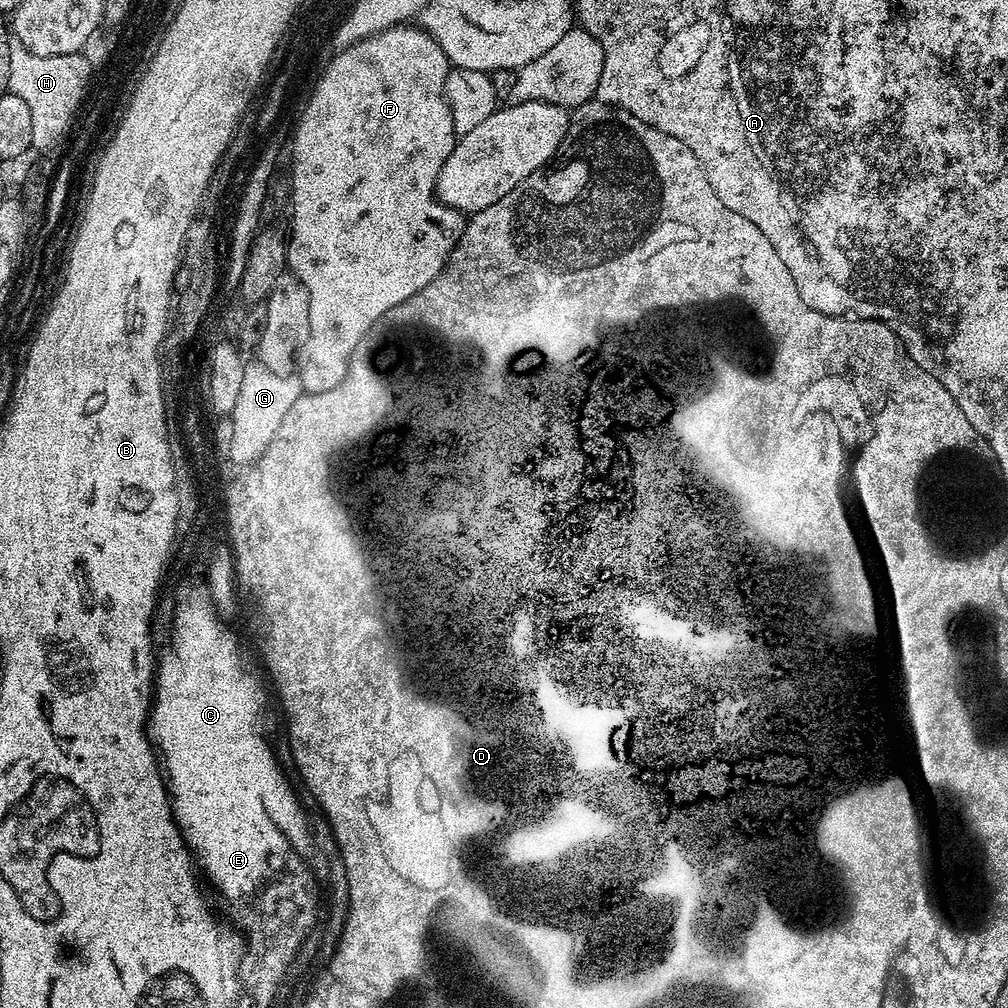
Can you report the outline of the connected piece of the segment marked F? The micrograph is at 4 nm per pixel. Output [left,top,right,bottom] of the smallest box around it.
[287,24,465,393]

